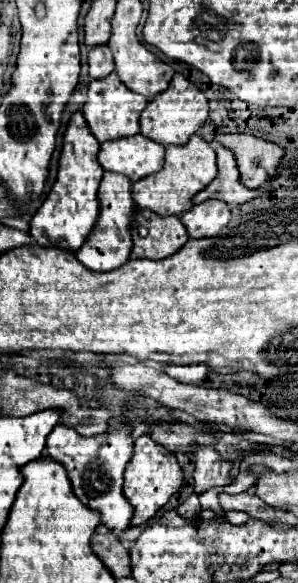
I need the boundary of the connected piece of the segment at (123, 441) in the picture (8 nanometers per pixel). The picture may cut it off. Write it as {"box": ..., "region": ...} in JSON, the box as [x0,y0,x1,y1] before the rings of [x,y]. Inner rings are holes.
{"box":[46,426,134,530],"region":[[[56,426],[46,440],[46,456],[64,466],[70,486],[78,500],[92,510],[100,512],[100,524],[110,530],[124,530],[132,520],[132,508],[122,494],[122,474],[132,458],[134,436],[128,430],[112,430],[112,434],[100,434],[96,438],[80,438],[76,430]]]}

